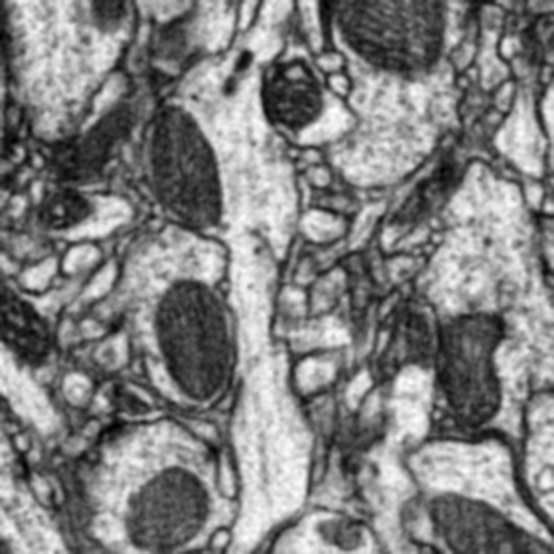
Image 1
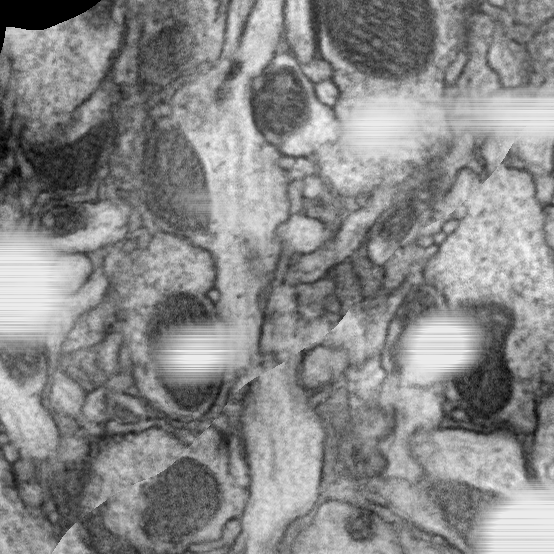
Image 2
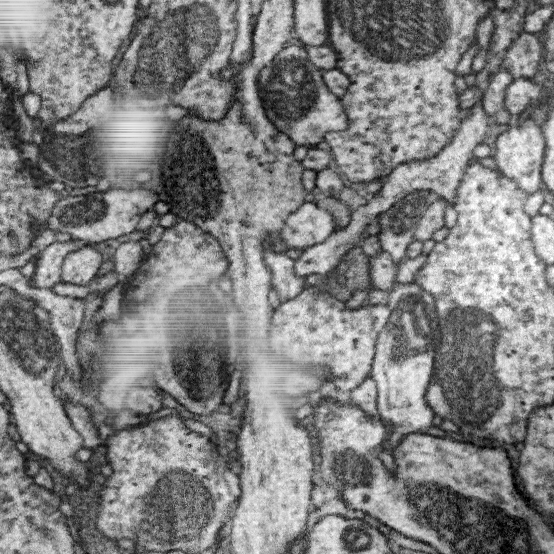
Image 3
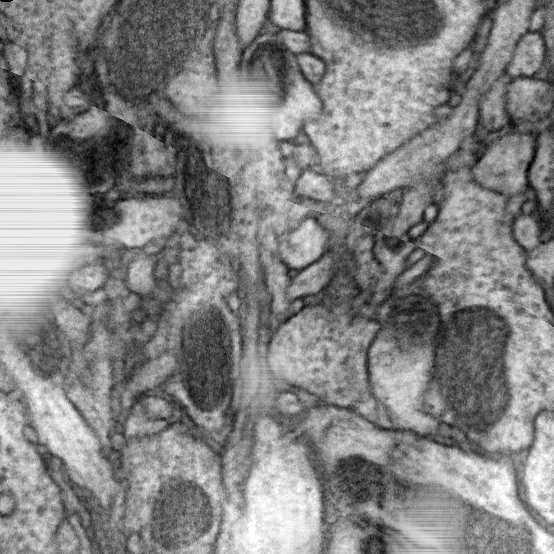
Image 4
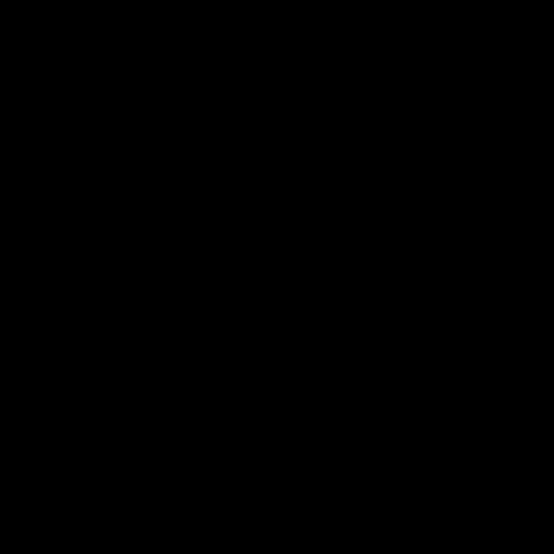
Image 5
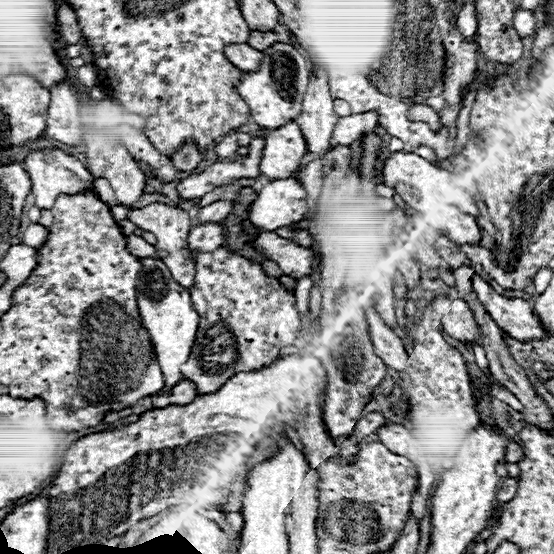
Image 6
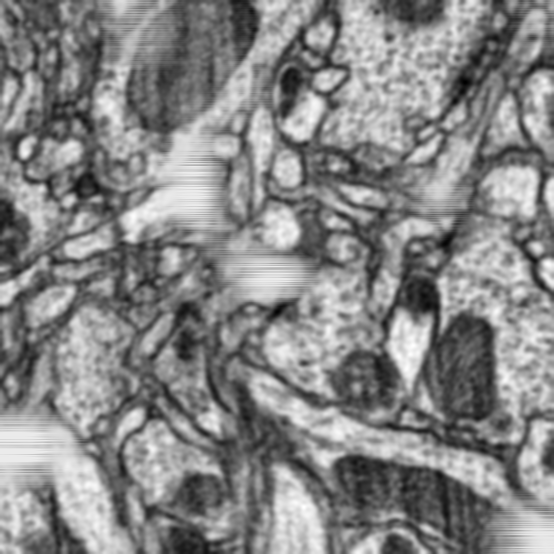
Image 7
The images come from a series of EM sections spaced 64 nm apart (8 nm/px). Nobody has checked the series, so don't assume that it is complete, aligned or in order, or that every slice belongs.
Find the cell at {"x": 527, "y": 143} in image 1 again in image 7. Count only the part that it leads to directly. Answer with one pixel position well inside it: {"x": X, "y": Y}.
{"x": 515, "y": 190}

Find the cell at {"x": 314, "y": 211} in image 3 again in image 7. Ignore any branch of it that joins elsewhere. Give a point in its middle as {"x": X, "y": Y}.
{"x": 276, "y": 228}

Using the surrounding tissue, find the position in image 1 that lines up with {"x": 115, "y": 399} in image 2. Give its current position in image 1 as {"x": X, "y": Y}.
{"x": 126, "y": 389}

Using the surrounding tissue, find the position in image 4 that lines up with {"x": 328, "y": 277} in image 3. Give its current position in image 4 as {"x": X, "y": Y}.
{"x": 320, "y": 297}

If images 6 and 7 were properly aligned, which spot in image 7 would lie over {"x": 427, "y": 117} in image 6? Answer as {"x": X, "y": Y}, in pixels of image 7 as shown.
{"x": 144, "y": 149}

